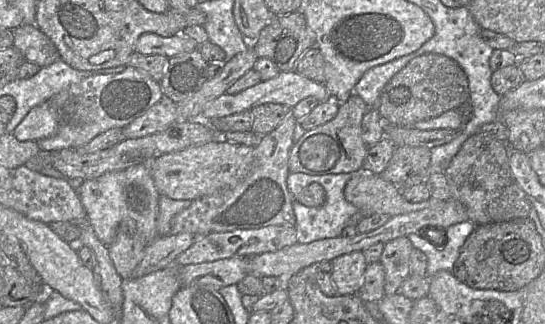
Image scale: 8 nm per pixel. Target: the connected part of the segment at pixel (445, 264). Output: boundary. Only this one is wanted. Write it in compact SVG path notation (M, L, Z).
M465 221L449 226L439 236L437 232L433 238L429 237L425 229L422 230L425 235L412 233L407 236L414 248L420 249L427 257L427 277L441 270L452 272L461 247L475 227L473 222Z

